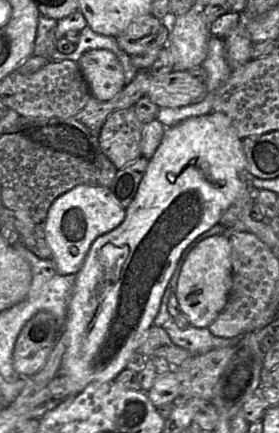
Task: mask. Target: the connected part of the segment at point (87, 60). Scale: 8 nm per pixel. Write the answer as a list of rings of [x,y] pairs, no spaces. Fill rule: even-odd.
[[[88,50],[77,64],[91,94],[99,101],[111,100],[125,87],[123,67],[110,50]]]

